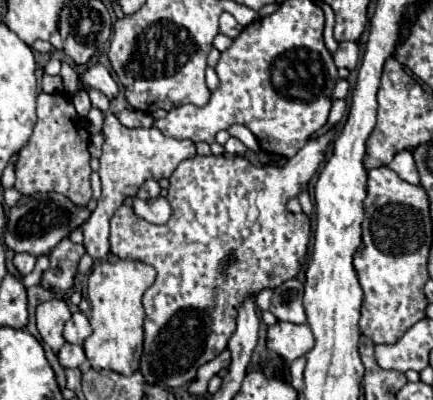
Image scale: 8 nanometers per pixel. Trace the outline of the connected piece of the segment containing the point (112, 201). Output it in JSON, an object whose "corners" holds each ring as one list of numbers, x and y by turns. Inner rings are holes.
{"corners":[[115,114,105,116,103,124,103,156,101,156,101,166,99,166,99,176,101,176,101,186,103,192,97,200,95,212,89,216,89,220,83,224,83,246,93,260,105,260,109,256,109,220,115,214,115,210,123,204,125,198,135,196,139,186,147,180,161,180,169,178,177,164,185,158,193,156,193,142,191,140,179,140,161,134,157,128,127,128,119,122]]}

